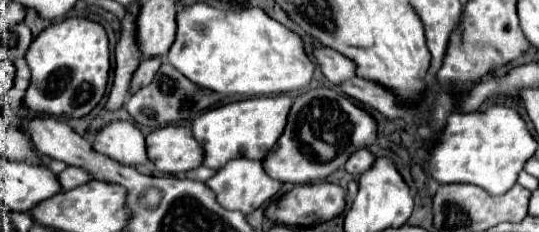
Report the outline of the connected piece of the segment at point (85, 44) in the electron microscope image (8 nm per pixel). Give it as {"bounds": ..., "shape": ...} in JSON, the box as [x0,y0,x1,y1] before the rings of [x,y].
{"bounds":[24,17,110,119],"shape":[[[68,17],[40,31],[26,51],[26,61],[32,71],[32,81],[24,103],[34,113],[66,119],[84,117],[106,91],[110,71],[108,35],[100,23],[84,17]]]}

